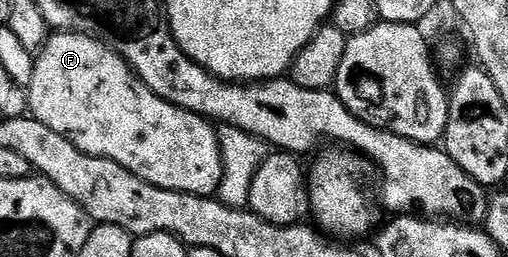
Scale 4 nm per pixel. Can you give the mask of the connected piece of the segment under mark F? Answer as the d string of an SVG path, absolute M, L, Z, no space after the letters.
M53 32L48 35L44 46L36 51L33 63L35 64L35 76L31 76L31 84L27 87L27 110L32 117L47 124L47 128L51 128L51 132L59 132L59 136L71 140L71 144L75 144L75 148L79 148L84 154L106 158L127 168L147 184L155 184L155 188L167 188L184 194L197 194L201 198L216 195L223 176L223 156L214 123L208 118L201 118L195 112L187 112L183 108L155 96L155 92L151 92L151 88L147 88L147 84L143 84L139 75L121 59L121 55L116 54L107 44L86 34Z

